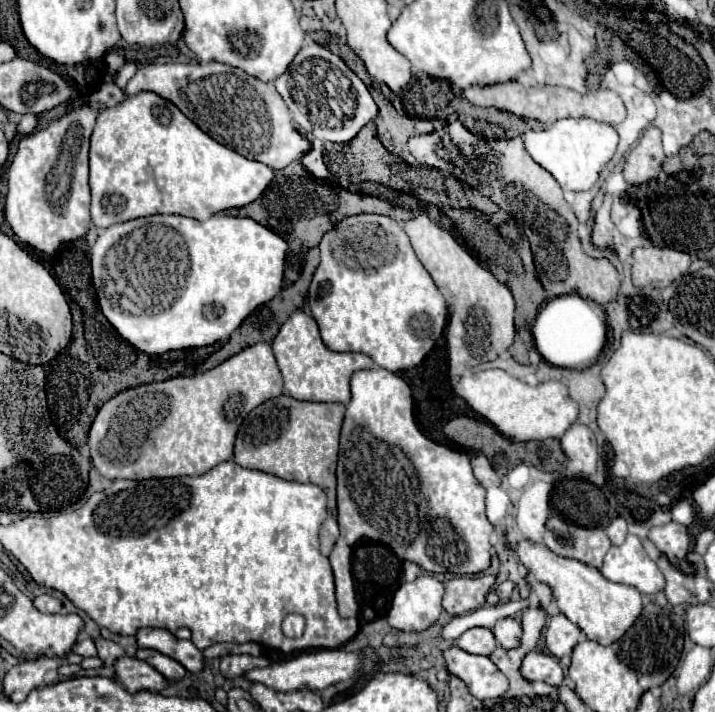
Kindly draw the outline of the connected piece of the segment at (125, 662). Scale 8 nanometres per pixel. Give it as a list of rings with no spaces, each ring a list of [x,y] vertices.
[[[122,656],[114,662],[114,678],[132,694],[140,690],[160,692],[168,686],[166,678],[160,672],[156,672],[146,662],[130,656]]]

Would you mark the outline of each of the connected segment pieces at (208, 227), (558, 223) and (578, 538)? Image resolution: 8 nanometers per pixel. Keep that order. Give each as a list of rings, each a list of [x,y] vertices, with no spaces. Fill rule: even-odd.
[[[214,214],[212,218],[200,222],[194,218],[184,218],[184,216],[146,216],[146,218],[136,218],[130,222],[122,222],[122,224],[114,224],[110,228],[106,228],[98,240],[92,246],[92,284],[96,290],[96,298],[98,298],[98,306],[102,310],[102,314],[106,316],[106,320],[112,324],[112,328],[132,346],[136,346],[138,350],[154,356],[154,354],[164,354],[170,350],[186,350],[186,348],[202,348],[202,346],[210,346],[218,340],[226,340],[240,324],[242,320],[260,304],[272,300],[280,290],[282,290],[282,274],[284,274],[284,258],[286,258],[286,248],[288,244],[276,236],[272,230],[264,228],[262,224],[250,220],[250,218],[232,218],[232,216],[220,216]]]
[[[456,120],[438,132],[410,138],[408,150],[420,164],[448,170],[460,182],[488,196],[498,208],[516,218],[530,242],[538,278],[546,292],[550,292],[548,298],[578,292],[600,306],[606,306],[616,298],[620,288],[616,268],[606,258],[596,260],[584,254],[576,236],[578,220],[570,204],[564,200],[562,188],[550,172],[530,158],[520,136],[512,140],[484,140],[482,136],[468,132]],[[444,160],[448,164],[444,164]]]
[[[554,512],[546,524],[544,544],[558,556],[582,560],[598,570],[602,568],[604,554],[610,548],[610,540],[602,528],[580,528],[564,522]]]

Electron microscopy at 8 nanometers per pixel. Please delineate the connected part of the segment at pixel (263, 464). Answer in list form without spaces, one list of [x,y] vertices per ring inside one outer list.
[[[278,396],[262,406],[254,408],[236,438],[234,462],[242,468],[274,474],[282,480],[310,482],[320,486],[328,496],[328,518],[320,528],[320,552],[328,556],[338,540],[336,522],[336,462],[338,462],[338,440],[344,420],[344,404],[324,402],[300,402],[290,396]]]

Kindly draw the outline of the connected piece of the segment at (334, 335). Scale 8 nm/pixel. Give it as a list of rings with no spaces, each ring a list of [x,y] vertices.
[[[360,214],[344,218],[320,242],[320,266],[310,284],[308,304],[310,312],[320,328],[324,344],[334,352],[362,352],[368,354],[380,368],[400,372],[418,366],[424,356],[434,348],[434,342],[442,336],[448,310],[442,294],[426,268],[414,256],[412,244],[404,228],[378,214]]]

